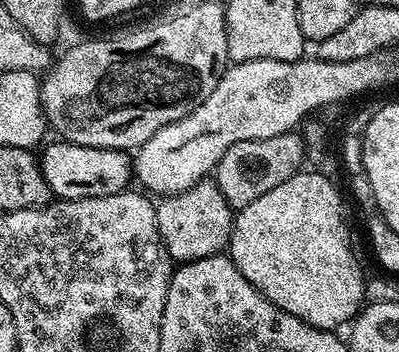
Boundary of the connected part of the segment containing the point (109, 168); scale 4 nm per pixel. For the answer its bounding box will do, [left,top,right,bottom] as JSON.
[40,141,132,200]

